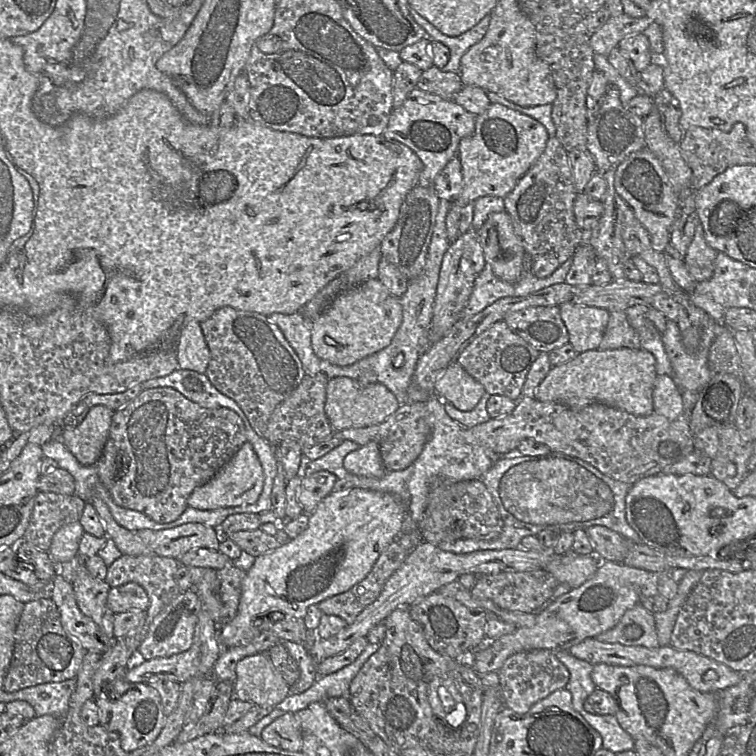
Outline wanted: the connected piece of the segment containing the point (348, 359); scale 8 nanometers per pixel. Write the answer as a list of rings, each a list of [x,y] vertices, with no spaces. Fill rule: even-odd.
[[[378,279],[365,281],[341,292],[331,305],[312,323],[311,345],[320,359],[338,366],[347,366],[387,347],[402,322],[400,298],[393,296]]]

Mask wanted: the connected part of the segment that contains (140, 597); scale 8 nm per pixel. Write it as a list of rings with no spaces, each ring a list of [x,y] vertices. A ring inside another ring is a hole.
[[[135,582],[111,587],[107,597],[107,605],[115,614],[126,611],[146,611],[149,603],[147,592]]]

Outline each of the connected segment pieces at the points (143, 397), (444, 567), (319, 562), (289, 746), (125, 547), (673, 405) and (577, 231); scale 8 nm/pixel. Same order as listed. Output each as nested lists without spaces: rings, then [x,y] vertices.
[[[158,387],[143,390],[132,402],[114,411],[108,439],[95,465],[99,480],[109,491],[116,504],[142,512],[156,522],[168,523],[177,520],[181,516],[188,507],[187,500],[191,493],[197,487],[208,482],[237,453],[245,442],[247,442],[247,439],[243,420],[234,411],[228,408],[204,408],[188,400],[173,388]]]
[[[421,541],[410,552],[402,565],[386,581],[379,597],[367,606],[355,621],[342,629],[338,634],[319,639],[312,634],[313,643],[308,652],[315,663],[344,652],[353,642],[361,637],[367,637],[369,632],[380,622],[383,622],[394,610],[409,607],[421,598],[438,591],[468,573],[475,575],[498,574],[501,572],[521,572],[534,569],[546,569],[552,558],[552,551],[539,552],[524,548],[507,548],[498,550],[479,550],[471,553],[456,554],[441,550],[431,542]]]
[[[354,487],[347,492],[332,492],[330,495],[324,498],[315,508],[313,513],[310,515],[307,528],[301,534],[299,534],[295,539],[288,540],[281,546],[259,555],[255,559],[252,567],[247,571],[246,576],[243,579],[240,602],[236,616],[230,623],[221,626],[220,637],[222,649],[233,648],[237,646],[245,646],[250,644],[263,632],[267,631],[276,621],[282,621],[284,619],[304,618],[308,608],[311,605],[319,604],[320,602],[327,598],[330,598],[337,594],[344,593],[348,591],[350,588],[352,588],[355,584],[362,581],[369,574],[381,553],[393,541],[395,541],[399,534],[402,532],[406,515],[407,515],[406,504],[397,497],[388,493],[377,492],[370,489],[363,489],[358,487]]]
[[[285,712],[267,725],[260,737],[271,746],[291,752],[300,751],[303,744],[300,720],[292,712]]]
[[[92,497],[90,501],[86,503],[91,503],[96,509],[104,527],[105,535],[115,541],[117,547],[124,555],[154,554],[143,543],[136,532],[122,527],[115,521],[109,508],[100,497]]]
[[[656,375],[652,403],[654,412],[668,420],[676,420],[684,413],[680,389],[674,379],[668,375]]]
[[[549,136],[543,154],[503,198],[505,212],[510,215],[525,252],[531,258],[531,272],[538,278],[548,277],[571,258],[586,237],[573,214],[577,193],[568,152],[556,137]]]

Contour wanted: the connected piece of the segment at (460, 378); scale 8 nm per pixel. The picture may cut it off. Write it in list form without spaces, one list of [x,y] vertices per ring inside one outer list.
[[[451,363],[437,378],[434,395],[461,411],[472,410],[485,388],[458,363]]]

